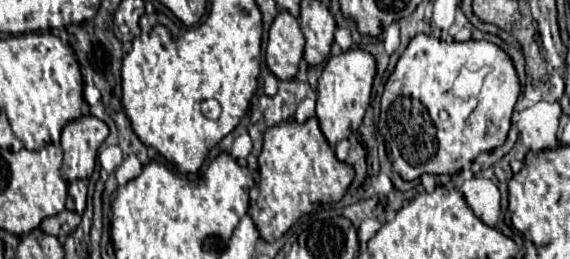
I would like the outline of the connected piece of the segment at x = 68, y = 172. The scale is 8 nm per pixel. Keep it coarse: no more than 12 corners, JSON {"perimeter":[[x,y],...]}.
{"perimeter":[[93,115],[61,131],[61,177],[89,179],[107,125]]}

